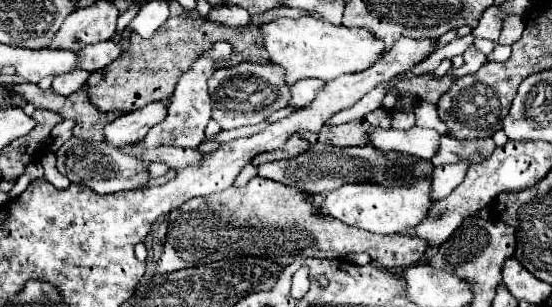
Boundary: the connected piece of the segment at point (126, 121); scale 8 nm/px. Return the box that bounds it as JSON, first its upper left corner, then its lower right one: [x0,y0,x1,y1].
[105,102,167,148]

